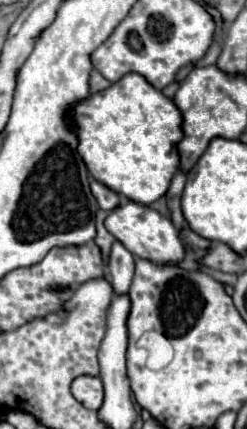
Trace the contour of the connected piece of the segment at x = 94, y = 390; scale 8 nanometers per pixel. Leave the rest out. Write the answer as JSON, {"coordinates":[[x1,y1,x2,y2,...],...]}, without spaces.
{"coordinates":[[82,375,82,377,74,379,74,383,72,383,72,395,74,395,84,407,98,411,98,409,102,407,102,401,104,401,104,389,102,389,100,377]]}

